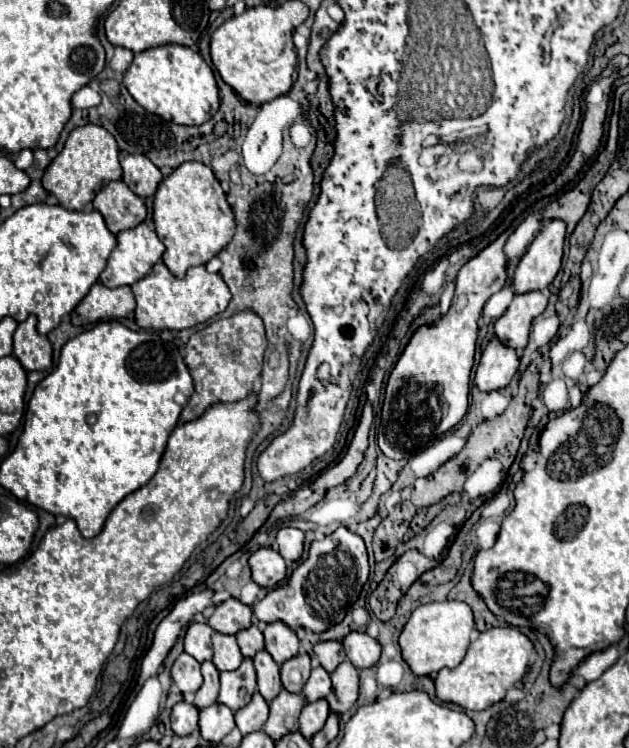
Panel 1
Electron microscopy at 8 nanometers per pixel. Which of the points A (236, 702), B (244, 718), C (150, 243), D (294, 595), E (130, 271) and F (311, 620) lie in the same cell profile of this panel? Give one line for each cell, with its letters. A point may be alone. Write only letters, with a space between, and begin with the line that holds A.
A
B
C E
D F

